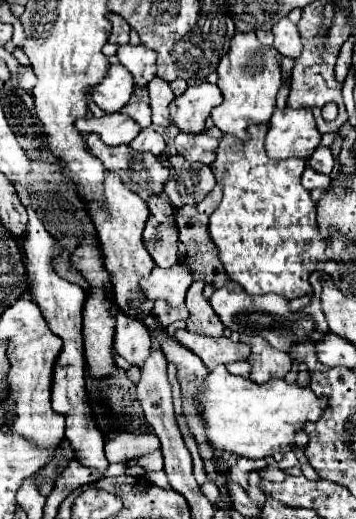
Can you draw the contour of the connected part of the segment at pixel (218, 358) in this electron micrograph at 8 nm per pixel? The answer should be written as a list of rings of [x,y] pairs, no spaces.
[[[178,330],[174,338],[186,346],[190,352],[194,352],[208,370],[216,368],[218,364],[230,364],[230,362],[240,362],[248,360],[250,356],[250,346],[242,342],[232,342],[226,336],[220,338],[210,338],[202,334],[192,334],[188,330]]]

